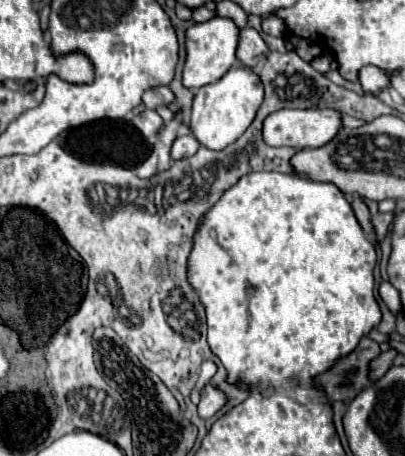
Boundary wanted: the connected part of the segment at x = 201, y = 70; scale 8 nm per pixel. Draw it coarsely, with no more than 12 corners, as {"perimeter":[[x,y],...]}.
{"perimeter":[[211,18],[187,30],[183,84],[217,82],[233,64],[239,26]]}

